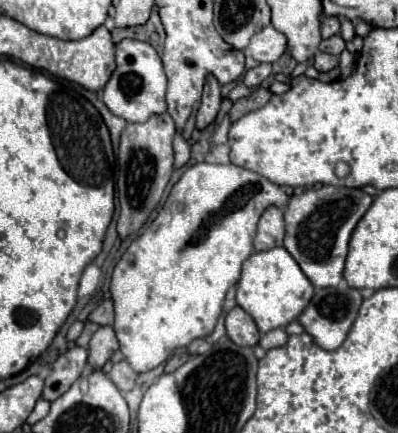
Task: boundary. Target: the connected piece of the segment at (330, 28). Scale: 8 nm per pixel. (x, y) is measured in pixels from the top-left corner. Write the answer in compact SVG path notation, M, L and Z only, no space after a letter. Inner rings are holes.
M322 17L322 39L340 33L340 19L338 17Z

